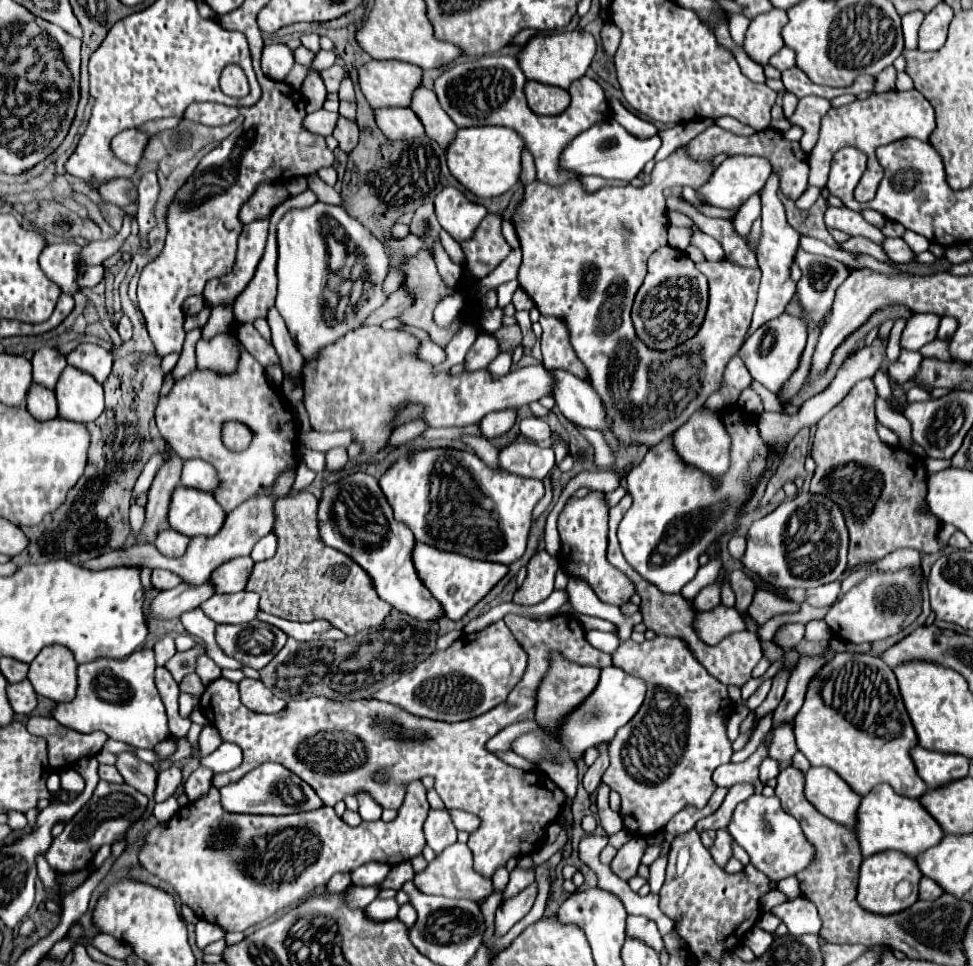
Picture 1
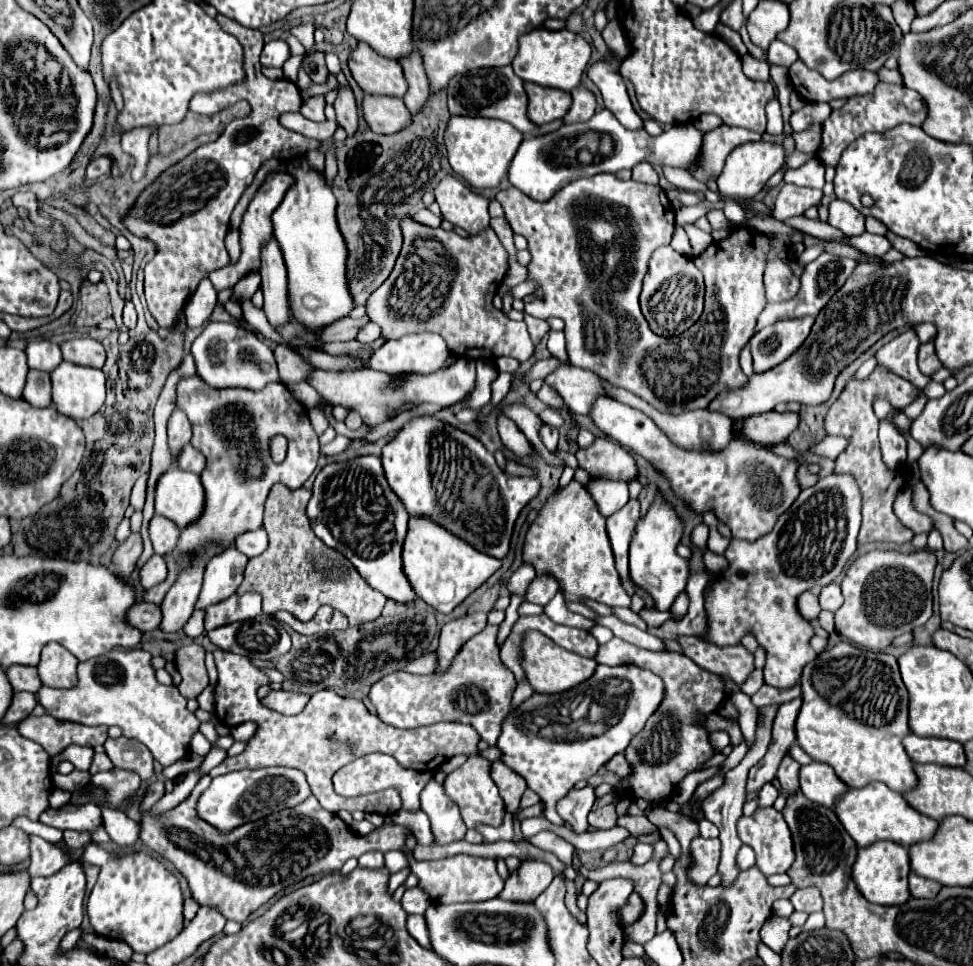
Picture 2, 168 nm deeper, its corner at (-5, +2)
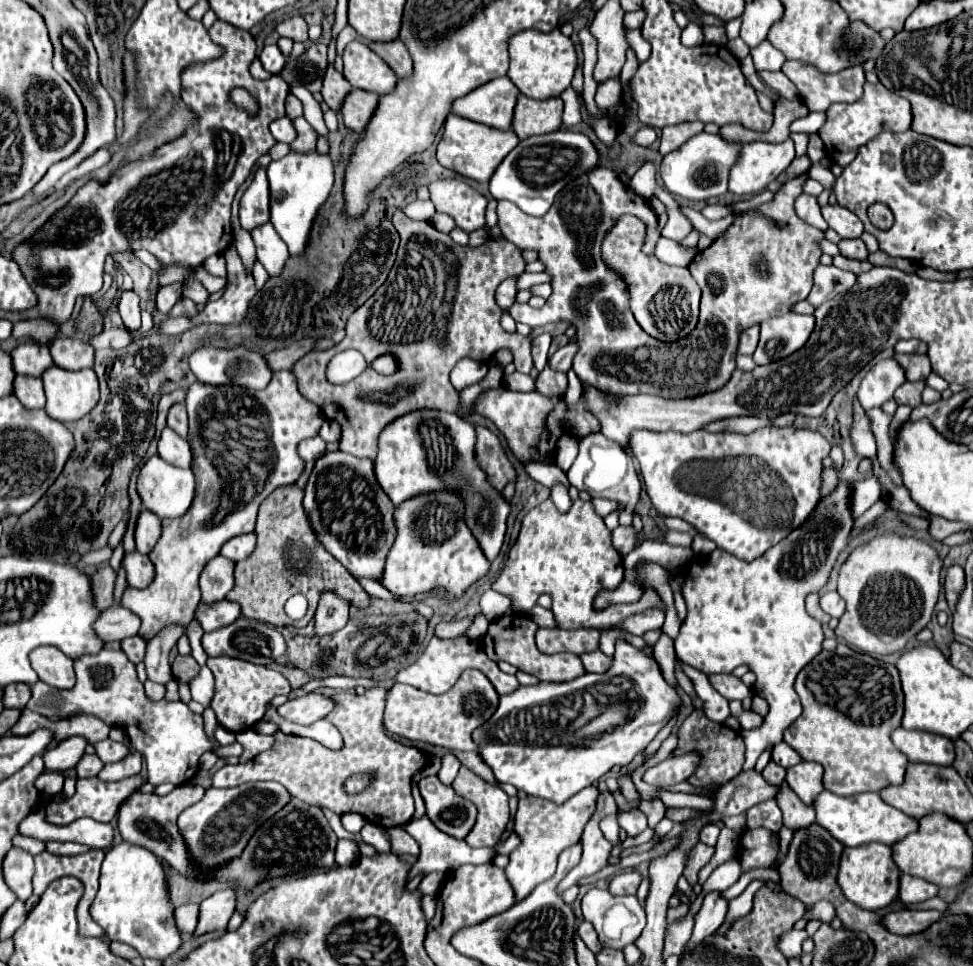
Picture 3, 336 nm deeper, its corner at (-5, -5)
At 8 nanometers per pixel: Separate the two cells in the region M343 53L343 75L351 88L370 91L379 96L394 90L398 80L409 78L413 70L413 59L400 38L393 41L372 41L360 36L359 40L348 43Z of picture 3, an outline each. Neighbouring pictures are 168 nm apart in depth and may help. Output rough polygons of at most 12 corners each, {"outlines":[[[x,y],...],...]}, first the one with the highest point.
{"outlines":[[[400,38],[359,40],[384,59],[398,80],[409,78],[413,59]],[[360,40],[343,53],[343,75],[351,88],[379,96],[398,77]]]}

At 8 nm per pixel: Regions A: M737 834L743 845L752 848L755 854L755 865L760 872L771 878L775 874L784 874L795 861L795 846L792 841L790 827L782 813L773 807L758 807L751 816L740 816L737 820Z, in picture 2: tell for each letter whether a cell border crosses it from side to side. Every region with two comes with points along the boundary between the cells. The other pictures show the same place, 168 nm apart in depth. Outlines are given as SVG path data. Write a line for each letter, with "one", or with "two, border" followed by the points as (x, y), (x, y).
A: one

